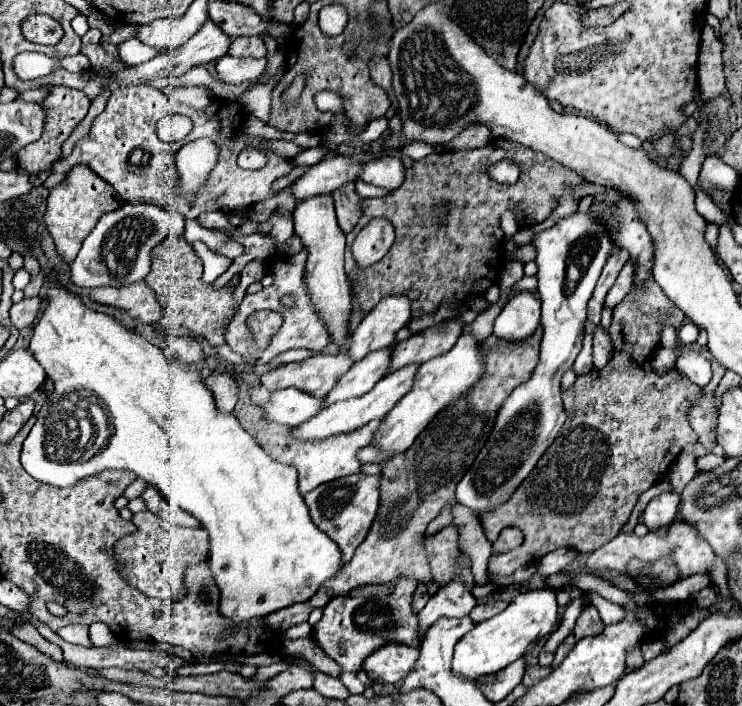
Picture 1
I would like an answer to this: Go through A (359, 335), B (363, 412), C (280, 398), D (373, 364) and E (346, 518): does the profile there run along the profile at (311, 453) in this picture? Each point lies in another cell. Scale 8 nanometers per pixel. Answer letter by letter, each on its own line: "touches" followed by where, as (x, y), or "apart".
A: apart
B: touches (330, 436)
C: touches (271, 421)
D: apart
E: touches (331, 481)

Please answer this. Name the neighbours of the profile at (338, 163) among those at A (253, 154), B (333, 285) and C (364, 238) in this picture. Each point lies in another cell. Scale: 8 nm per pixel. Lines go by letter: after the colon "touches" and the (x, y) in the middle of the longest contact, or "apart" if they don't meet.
A: apart
B: touches (313, 196)
C: apart

